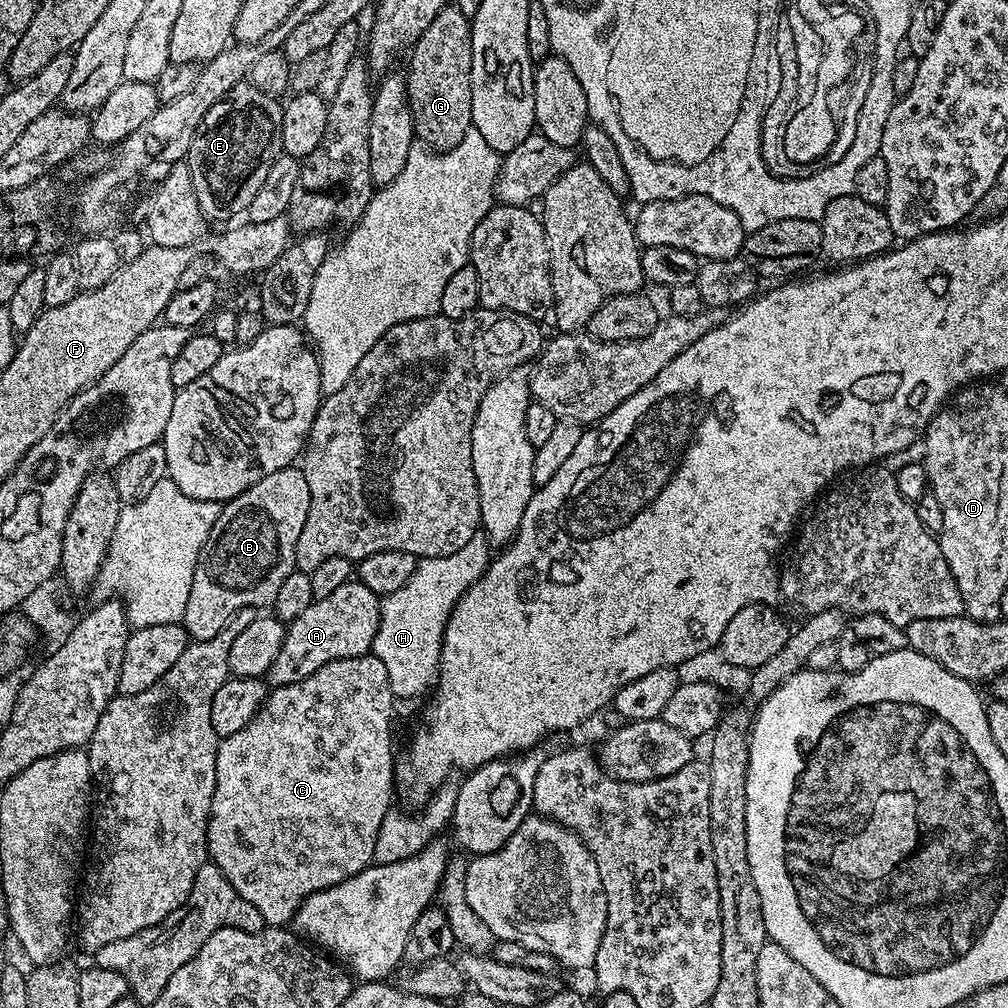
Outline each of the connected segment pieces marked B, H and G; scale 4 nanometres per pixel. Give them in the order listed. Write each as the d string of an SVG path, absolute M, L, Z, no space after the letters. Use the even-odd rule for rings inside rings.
M300 466L266 474L221 507L218 522L198 554L190 598L186 598L182 623L192 640L214 638L238 610L260 610L278 598L282 582L297 571L298 534L306 526L306 514L310 514L310 485Z
M478 530L470 542L454 550L454 554L423 557L414 574L410 574L410 582L381 599L378 634L374 634L371 655L386 666L390 690L397 701L412 700L435 685L446 622L458 598L486 571L489 559L488 538Z
M455 6L443 8L434 14L434 22L426 26L426 30L411 45L412 57L408 60L408 105L412 111L412 121L416 127L416 140L438 152L445 152L462 138L472 127L472 53L474 51L474 37L472 35L472 22L469 16L462 14Z

